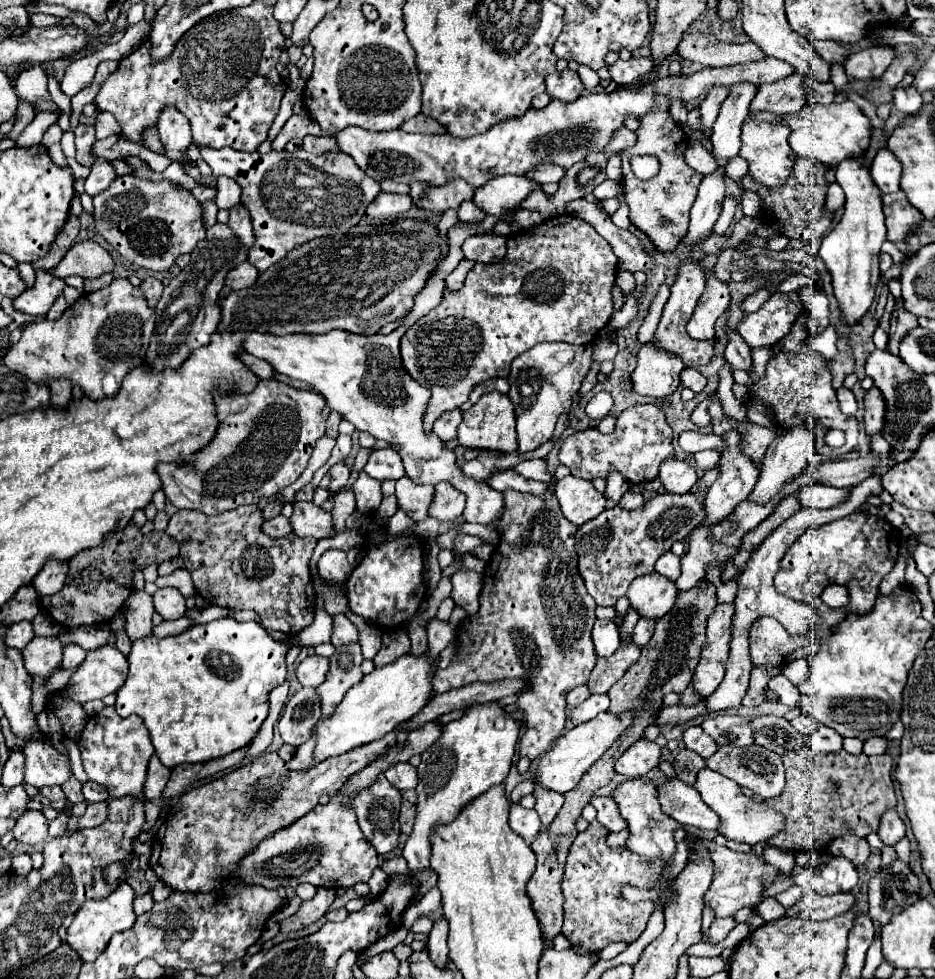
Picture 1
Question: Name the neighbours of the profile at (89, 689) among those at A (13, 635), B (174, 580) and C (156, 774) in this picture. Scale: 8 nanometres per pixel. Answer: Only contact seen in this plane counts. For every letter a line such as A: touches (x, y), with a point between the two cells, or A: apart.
A: apart
B: apart
C: apart

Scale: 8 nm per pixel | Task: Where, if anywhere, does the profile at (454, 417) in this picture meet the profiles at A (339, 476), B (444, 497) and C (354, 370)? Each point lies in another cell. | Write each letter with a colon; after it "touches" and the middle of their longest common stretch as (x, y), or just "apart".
A: apart
B: apart
C: touches (438, 437)

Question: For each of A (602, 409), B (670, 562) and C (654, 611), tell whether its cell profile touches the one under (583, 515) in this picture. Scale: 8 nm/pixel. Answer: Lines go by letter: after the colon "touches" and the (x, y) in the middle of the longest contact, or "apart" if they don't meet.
A: apart
B: apart
C: apart

